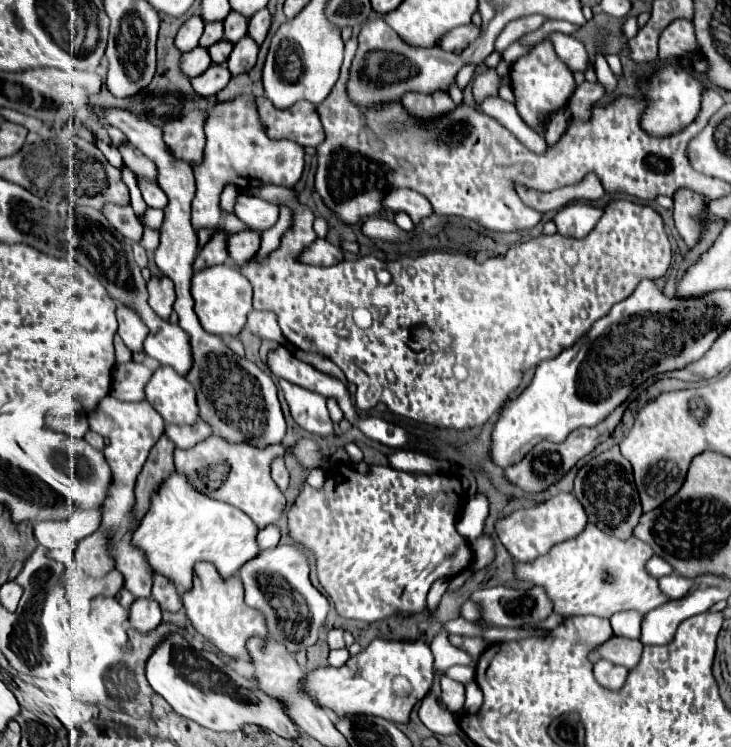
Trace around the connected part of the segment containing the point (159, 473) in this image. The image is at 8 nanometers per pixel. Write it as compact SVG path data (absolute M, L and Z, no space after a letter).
M160 436L160 440L150 450L150 456L138 476L136 484L136 520L140 520L148 508L150 494L174 472L174 442L168 436Z

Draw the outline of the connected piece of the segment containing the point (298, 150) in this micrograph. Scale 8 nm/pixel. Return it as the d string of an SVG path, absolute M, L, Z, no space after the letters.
M238 94L232 100L218 102L210 108L206 124L206 146L200 162L192 164L196 176L196 196L192 202L192 226L212 228L220 224L220 194L228 184L234 186L284 186L294 188L304 172L304 148L292 140L274 140L266 134L256 108L256 98Z

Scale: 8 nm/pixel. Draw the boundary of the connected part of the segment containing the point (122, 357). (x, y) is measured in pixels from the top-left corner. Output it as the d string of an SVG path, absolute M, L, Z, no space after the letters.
M118 334L114 336L114 348L116 348L116 362L118 362L118 364L128 362L128 360L132 358L132 352L124 346L124 342L122 342L122 338L120 338Z

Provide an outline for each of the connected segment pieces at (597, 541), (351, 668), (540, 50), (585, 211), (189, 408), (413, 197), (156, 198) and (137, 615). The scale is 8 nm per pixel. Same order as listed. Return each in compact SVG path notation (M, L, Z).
M588 524L582 534L552 546L548 554L538 556L534 562L512 560L512 566L518 580L528 580L546 590L556 614L564 618L586 614L610 618L612 614L626 610L646 614L668 602L668 596L664 596L658 588L658 580L648 576L644 570L644 564L652 554L652 548L634 536L628 540L614 540L600 532L594 524Z
M372 640L362 652L356 656L350 656L346 666L342 668L318 668L310 672L304 680L304 690L310 694L310 698L320 704L322 708L332 708L338 716L350 716L350 714L370 714L380 716L392 722L408 722L410 710L414 704L422 700L422 696L432 686L432 652L430 646L424 640Z
M550 40L536 44L528 54L518 58L510 66L510 86L516 98L516 110L520 118L540 136L544 136L544 130L546 130L546 116L562 110L576 90L572 72L556 56L554 44Z
M570 204L554 216L554 224L558 228L558 234L562 236L582 238L594 228L600 216L602 216L602 208L586 206L586 204Z
M160 366L152 374L146 384L146 400L166 424L194 424L198 420L194 386L170 366Z
M410 188L388 190L382 198L382 206L390 212L406 212L414 220L414 224L418 224L422 218L432 214L432 206L428 198Z
M136 174L136 180L138 180L138 188L140 188L142 198L148 208L164 208L166 206L166 194L160 190L160 186L156 182L152 182L146 176L138 176L138 174Z
M136 598L130 606L130 624L138 632L154 630L162 620L160 604L154 598Z

